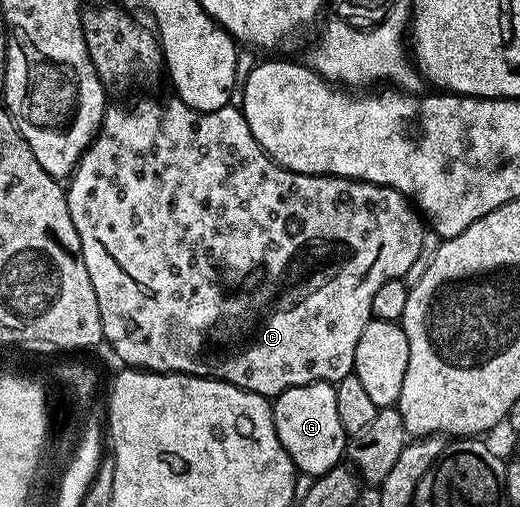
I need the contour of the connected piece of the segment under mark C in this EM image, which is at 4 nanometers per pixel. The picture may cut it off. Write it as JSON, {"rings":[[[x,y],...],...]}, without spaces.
{"rings":[[[170,96],[166,102],[156,102],[153,98],[141,98],[130,106],[106,105],[105,115],[101,121],[101,127],[97,129],[97,135],[83,152],[83,156],[77,161],[77,166],[67,179],[65,199],[67,208],[71,212],[71,220],[75,224],[75,232],[79,232],[81,241],[81,255],[83,264],[87,264],[87,276],[91,276],[91,288],[95,288],[95,300],[99,300],[99,316],[101,317],[101,333],[104,341],[122,358],[124,365],[138,370],[147,370],[154,374],[194,374],[200,378],[217,378],[221,382],[230,382],[244,390],[250,390],[256,394],[262,394],[270,400],[277,397],[287,388],[295,388],[312,382],[332,382],[336,384],[343,380],[343,376],[353,373],[355,364],[355,348],[359,348],[359,336],[363,336],[363,328],[373,318],[371,299],[375,297],[375,291],[379,284],[383,284],[392,278],[405,278],[409,273],[411,264],[415,264],[417,258],[422,257],[425,250],[427,226],[422,215],[418,213],[412,202],[404,198],[397,190],[386,186],[376,186],[370,182],[356,182],[350,178],[332,178],[329,174],[296,174],[284,168],[277,162],[273,162],[265,154],[265,149],[258,144],[255,136],[251,136],[251,128],[247,124],[245,115],[236,105],[218,105],[212,110],[194,110],[188,101],[176,96]]]}

